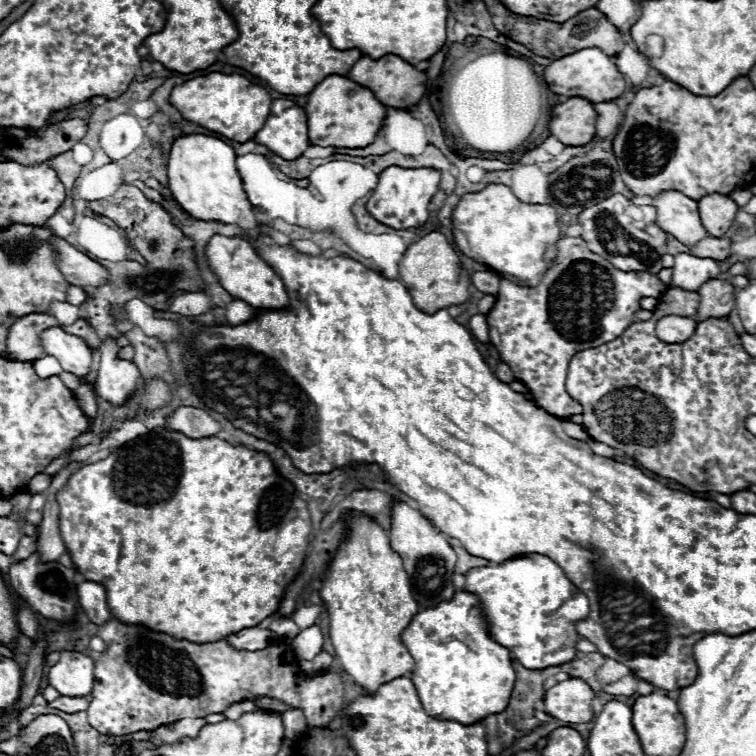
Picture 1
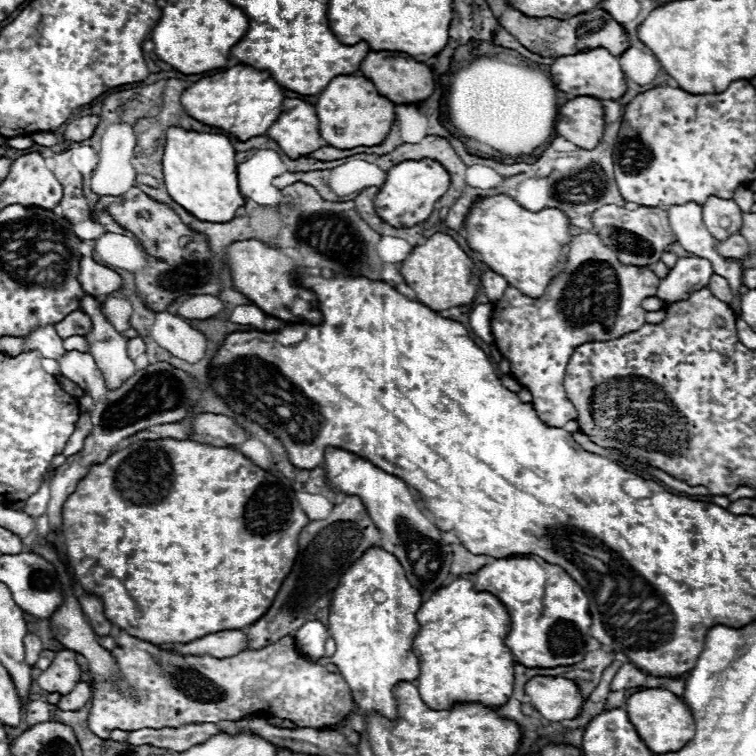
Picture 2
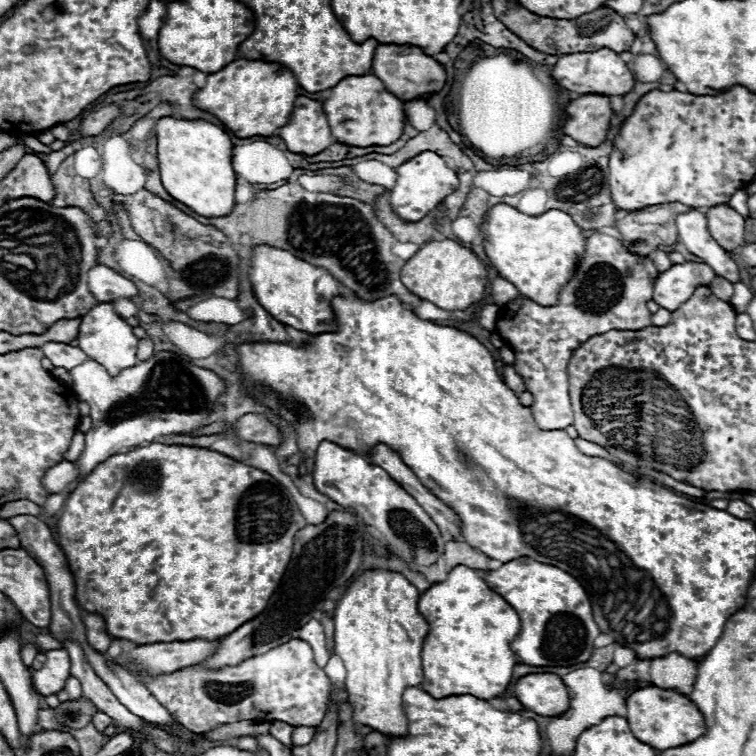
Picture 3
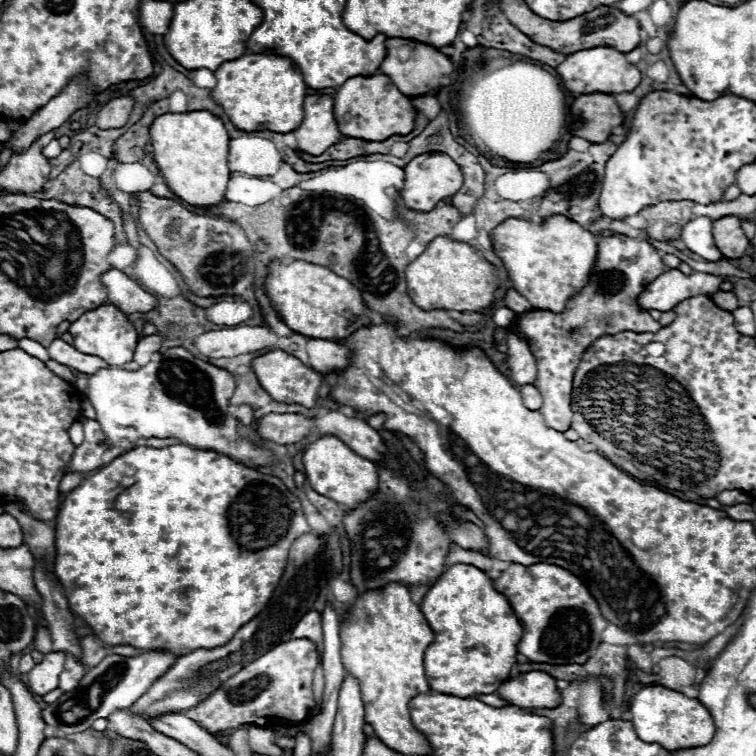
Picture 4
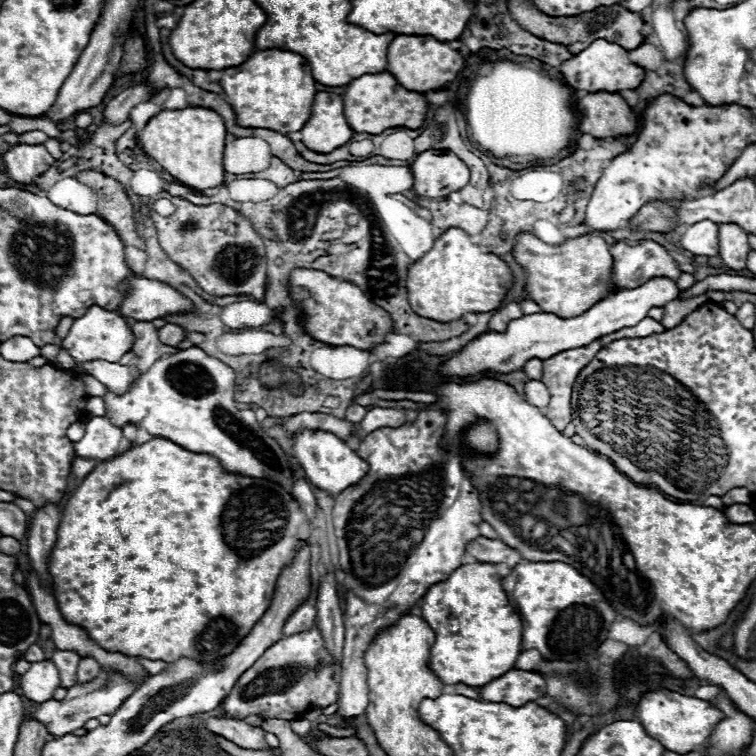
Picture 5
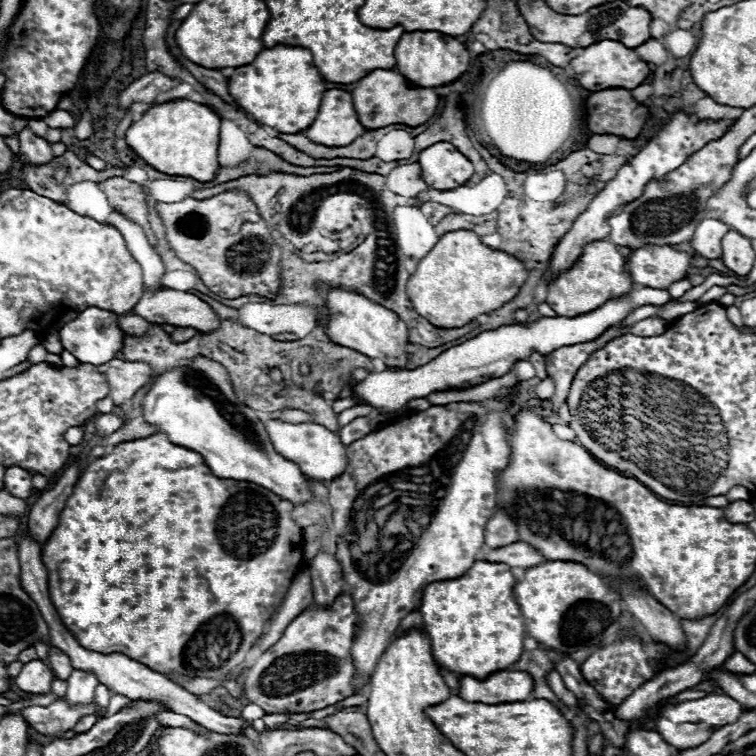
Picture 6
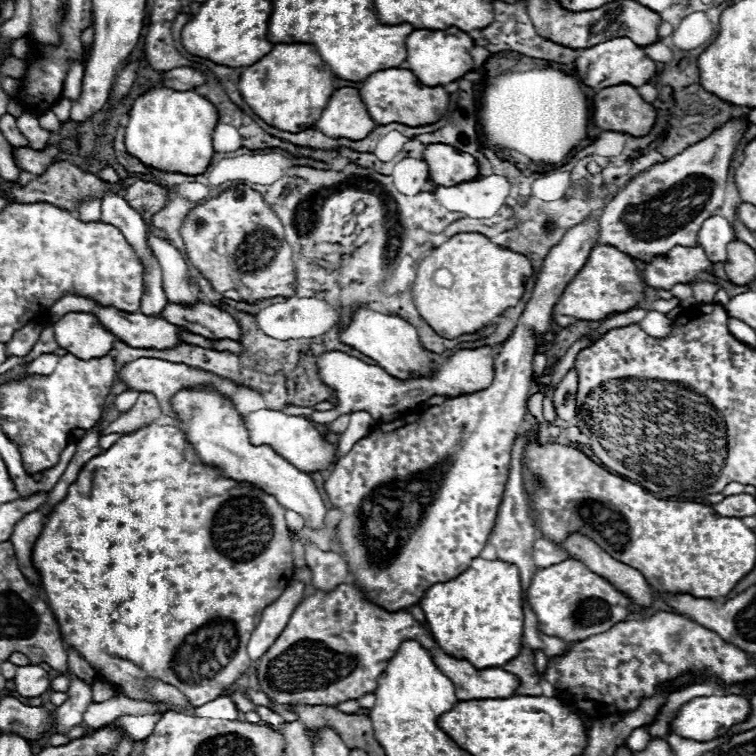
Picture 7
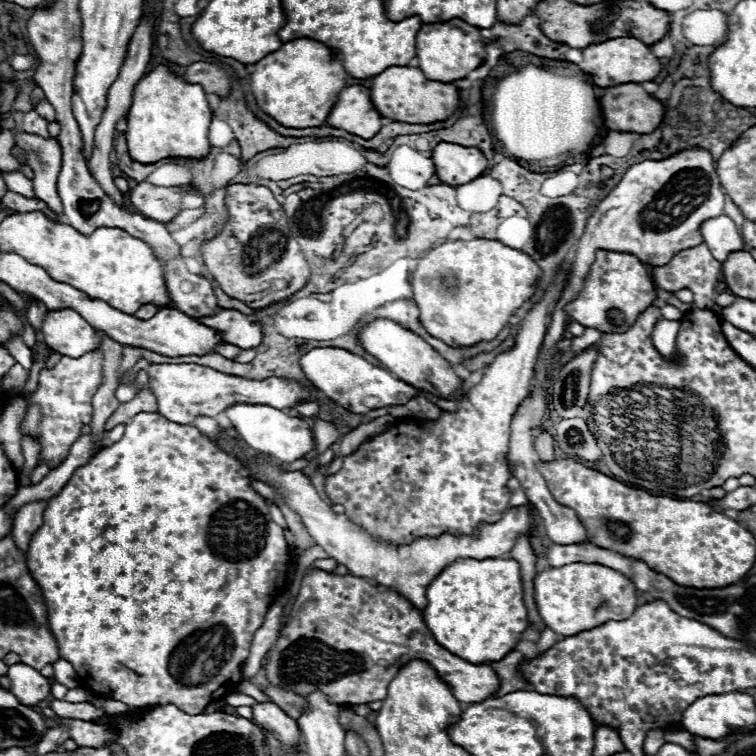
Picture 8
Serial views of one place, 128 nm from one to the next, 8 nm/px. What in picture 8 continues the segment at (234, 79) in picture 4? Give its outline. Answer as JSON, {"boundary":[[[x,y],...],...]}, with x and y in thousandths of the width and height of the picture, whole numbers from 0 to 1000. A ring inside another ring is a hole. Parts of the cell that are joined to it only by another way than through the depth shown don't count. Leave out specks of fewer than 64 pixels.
{"boundary":[[[410,50],[376,56],[365,69],[341,79],[331,98],[339,138],[378,169],[426,167],[455,114],[458,93],[452,82],[426,56]]]}

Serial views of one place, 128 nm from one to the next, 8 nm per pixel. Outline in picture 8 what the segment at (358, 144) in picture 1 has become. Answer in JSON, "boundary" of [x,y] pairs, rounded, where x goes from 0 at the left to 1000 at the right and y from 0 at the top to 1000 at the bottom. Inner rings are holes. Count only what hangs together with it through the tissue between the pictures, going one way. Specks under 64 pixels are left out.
{"boundary":[[[516,87],[508,95],[497,98],[489,114],[489,132],[503,148],[503,153],[540,164],[571,164],[590,159],[606,143],[608,135],[603,114],[563,106],[558,93],[540,87]]]}

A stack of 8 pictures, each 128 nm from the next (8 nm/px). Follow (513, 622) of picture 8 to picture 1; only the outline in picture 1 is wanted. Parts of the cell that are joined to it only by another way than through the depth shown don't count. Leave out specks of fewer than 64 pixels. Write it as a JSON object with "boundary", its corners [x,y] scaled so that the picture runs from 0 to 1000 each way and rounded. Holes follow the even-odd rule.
{"boundary":[[[603,783],[595,796],[553,810],[532,836],[532,849],[548,870],[542,897],[566,947],[619,960],[669,939],[683,892],[672,857],[656,852],[643,839],[632,788]]]}

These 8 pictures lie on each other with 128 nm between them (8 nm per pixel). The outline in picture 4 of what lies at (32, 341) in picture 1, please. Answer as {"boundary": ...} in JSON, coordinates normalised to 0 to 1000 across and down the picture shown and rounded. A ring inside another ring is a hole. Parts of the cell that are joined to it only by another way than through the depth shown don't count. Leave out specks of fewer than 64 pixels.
{"boundary":[[[74,447],[66,458],[63,458],[63,468],[69,476],[74,476],[77,481],[85,481],[85,484],[93,484],[103,492],[111,492],[111,495],[124,495],[130,487],[143,487],[143,481],[127,471],[116,471],[116,468],[108,468],[103,466],[98,458],[87,455],[85,450]]]}

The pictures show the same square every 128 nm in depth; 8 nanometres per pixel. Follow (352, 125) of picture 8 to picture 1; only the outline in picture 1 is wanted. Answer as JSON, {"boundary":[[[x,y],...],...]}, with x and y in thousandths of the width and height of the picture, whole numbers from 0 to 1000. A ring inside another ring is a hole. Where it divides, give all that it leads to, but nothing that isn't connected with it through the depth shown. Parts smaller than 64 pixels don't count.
{"boundary":[[[362,132],[360,148],[354,151],[349,167],[336,180],[341,190],[349,190],[368,206],[378,206],[378,212],[399,206],[399,201],[410,193],[405,151],[397,140],[384,138],[389,135]]]}

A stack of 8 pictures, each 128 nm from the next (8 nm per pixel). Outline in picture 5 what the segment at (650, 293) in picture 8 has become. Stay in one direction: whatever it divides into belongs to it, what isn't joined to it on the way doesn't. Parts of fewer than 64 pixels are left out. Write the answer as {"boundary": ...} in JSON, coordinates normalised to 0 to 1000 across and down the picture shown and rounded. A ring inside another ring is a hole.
{"boundary":[[[690,307],[683,312],[677,339],[683,349],[688,349],[696,360],[698,394],[706,397],[717,407],[717,413],[735,415],[741,421],[757,421],[767,418],[791,397],[804,392],[810,339],[804,333],[804,323],[788,310],[749,315],[743,323],[728,325],[712,312]]]}

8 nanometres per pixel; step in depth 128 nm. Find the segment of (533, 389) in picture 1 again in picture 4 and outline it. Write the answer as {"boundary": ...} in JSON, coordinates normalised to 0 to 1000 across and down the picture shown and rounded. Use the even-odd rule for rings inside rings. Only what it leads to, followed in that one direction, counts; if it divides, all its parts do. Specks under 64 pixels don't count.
{"boundary":[[[812,310],[812,312],[791,312],[791,339],[788,339],[788,349],[786,349],[786,360],[778,370],[778,376],[765,386],[765,392],[757,392],[749,402],[749,410],[735,415],[728,410],[698,410],[693,415],[685,415],[685,431],[693,439],[693,444],[698,447],[698,460],[704,466],[704,471],[709,474],[709,484],[712,484],[712,497],[706,511],[714,516],[717,521],[717,553],[720,561],[725,566],[733,566],[738,571],[746,571],[754,566],[754,556],[757,556],[757,537],[754,537],[754,519],[757,519],[757,500],[759,500],[759,489],[767,479],[767,471],[772,468],[772,463],[791,447],[799,442],[812,442],[812,439],[825,439],[828,434],[833,434],[836,439],[870,439],[870,434],[876,434],[854,410],[844,407],[844,392],[852,386],[854,376],[860,376],[860,370],[868,370],[876,360],[881,360],[884,354],[876,349],[876,341],[868,336],[865,325],[860,320],[841,320],[825,310]]]}

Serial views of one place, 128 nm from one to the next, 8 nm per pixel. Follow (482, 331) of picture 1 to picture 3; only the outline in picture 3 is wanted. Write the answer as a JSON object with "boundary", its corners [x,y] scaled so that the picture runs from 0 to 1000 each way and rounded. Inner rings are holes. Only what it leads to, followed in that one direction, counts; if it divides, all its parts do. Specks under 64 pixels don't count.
{"boundary":[[[643,402],[643,405],[638,405],[638,410],[635,410],[635,415],[632,415],[635,431],[638,431],[640,437],[653,437],[659,413],[661,413],[661,405],[656,405],[656,402]]]}

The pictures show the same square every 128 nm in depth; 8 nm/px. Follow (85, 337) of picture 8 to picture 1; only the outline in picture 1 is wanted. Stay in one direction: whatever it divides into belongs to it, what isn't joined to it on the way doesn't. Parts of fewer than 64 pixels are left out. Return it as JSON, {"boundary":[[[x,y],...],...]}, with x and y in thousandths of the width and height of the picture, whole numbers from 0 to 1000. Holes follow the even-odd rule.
{"boundary":[[[93,376],[93,381],[87,384],[87,399],[93,399],[93,402],[108,402],[111,397],[114,397],[114,386],[108,381]],[[140,450],[132,455],[132,487],[127,497],[127,526],[140,529],[151,537],[161,537],[180,519],[185,492],[180,481],[156,474],[153,450]]]}

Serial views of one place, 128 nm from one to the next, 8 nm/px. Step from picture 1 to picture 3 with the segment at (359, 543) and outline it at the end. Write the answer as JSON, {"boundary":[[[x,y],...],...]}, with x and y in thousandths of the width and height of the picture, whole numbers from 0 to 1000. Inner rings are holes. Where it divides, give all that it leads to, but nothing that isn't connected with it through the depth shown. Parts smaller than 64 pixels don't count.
{"boundary":[[[481,754],[452,786],[442,807],[442,862],[458,884],[458,913],[466,931],[466,952],[484,958],[511,974],[534,974],[540,952],[534,944],[532,918],[540,907],[553,907],[561,899],[558,889],[558,849],[566,841],[566,823],[553,812],[556,783],[529,757],[521,754]],[[392,960],[386,968],[386,981],[389,987],[402,987],[415,976],[415,971],[418,971],[418,963],[413,960]]]}

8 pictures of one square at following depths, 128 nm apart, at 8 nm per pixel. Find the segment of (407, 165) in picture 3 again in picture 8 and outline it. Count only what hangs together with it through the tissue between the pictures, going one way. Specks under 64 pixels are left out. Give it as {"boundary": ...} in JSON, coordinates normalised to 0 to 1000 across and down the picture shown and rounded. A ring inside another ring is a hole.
{"boundary":[[[582,188],[571,198],[577,233],[595,246],[616,243],[640,230],[646,214],[643,206],[630,196],[614,196],[608,190]]]}

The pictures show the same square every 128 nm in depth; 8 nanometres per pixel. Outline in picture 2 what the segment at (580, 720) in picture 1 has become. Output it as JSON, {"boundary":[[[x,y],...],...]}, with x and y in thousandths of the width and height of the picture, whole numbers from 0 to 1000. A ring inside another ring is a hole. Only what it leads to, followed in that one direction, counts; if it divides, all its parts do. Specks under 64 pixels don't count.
{"boundary":[[[706,894],[696,905],[696,921],[717,950],[728,955],[759,952],[772,934],[767,910],[751,897]]]}

